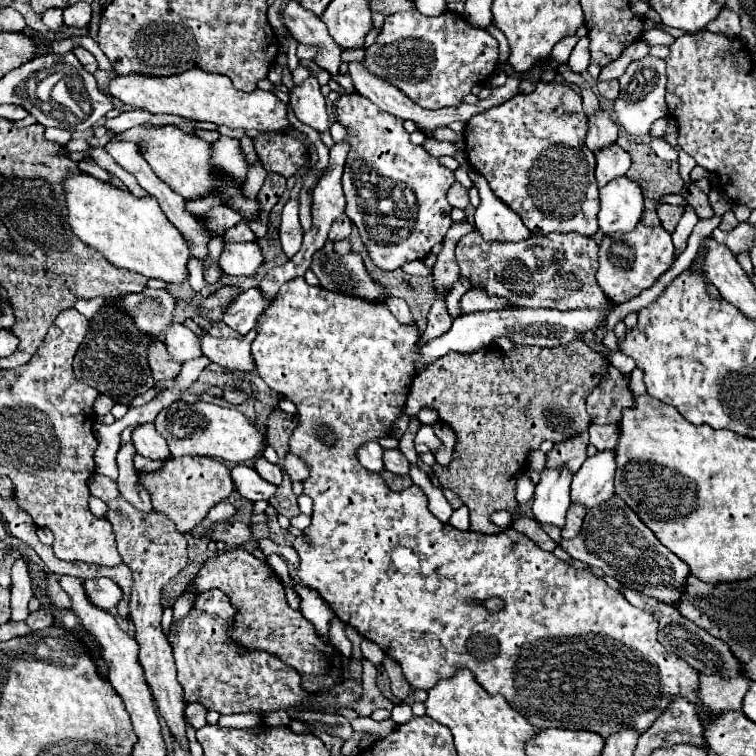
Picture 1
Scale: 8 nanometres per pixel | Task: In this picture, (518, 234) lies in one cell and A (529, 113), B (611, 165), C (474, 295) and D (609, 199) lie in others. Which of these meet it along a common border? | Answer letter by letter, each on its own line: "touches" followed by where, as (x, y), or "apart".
A: touches (501, 200)
B: apart
C: apart
D: apart

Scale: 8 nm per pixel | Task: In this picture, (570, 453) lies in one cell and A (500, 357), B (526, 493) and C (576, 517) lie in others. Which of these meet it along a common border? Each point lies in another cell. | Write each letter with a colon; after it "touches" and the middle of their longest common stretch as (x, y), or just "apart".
A: touches (571, 437)
B: apart
C: apart

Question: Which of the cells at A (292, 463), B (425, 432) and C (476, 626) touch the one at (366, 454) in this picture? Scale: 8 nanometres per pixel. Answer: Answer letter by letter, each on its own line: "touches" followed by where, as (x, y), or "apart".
A: apart
B: apart
C: touches (359, 461)

